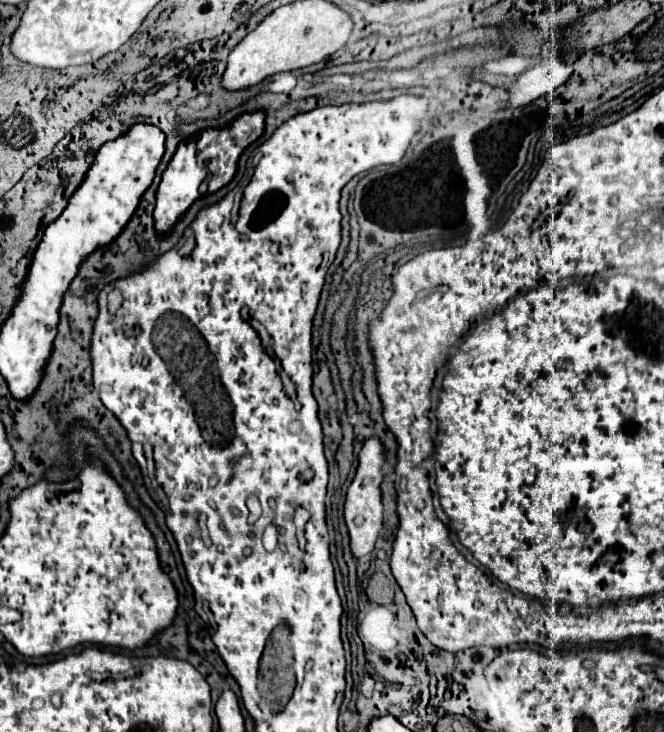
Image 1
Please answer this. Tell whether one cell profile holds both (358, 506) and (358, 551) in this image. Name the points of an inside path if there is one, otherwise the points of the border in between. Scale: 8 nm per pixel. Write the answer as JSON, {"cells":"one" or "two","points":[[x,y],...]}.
{"cells":"one","points":[[369,519]]}

